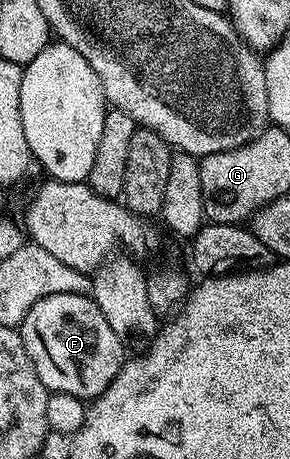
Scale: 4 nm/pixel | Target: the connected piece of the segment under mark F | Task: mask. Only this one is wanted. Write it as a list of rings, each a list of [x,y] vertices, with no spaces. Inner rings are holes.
[[[80,292],[41,298],[17,325],[25,350],[48,393],[64,392],[90,402],[104,392],[125,363],[124,341],[113,332],[92,297]]]

